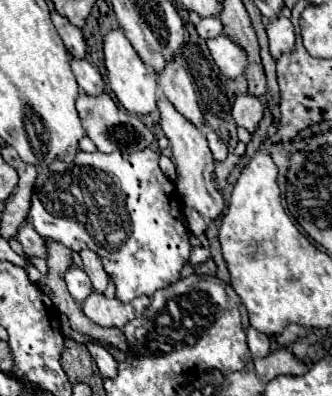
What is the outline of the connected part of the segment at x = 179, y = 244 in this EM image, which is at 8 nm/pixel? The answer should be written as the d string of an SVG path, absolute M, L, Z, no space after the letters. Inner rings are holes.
M150 148L138 152L124 152L124 156L122 152L88 154L80 150L74 158L76 162L72 160L68 164L62 160L54 160L52 164L44 166L36 178L38 188L32 192L32 206L26 218L32 224L32 228L42 238L62 242L70 250L76 252L84 248L94 250L102 258L104 270L116 278L116 298L122 302L130 302L134 296L140 294L152 296L156 290L170 286L172 282L178 280L182 266L190 258L190 236L182 222L182 200L176 188L172 186L172 182L162 174L158 166L158 158L160 154L156 154Z

